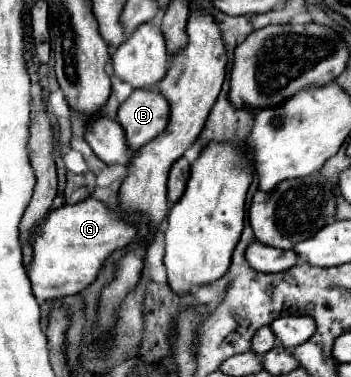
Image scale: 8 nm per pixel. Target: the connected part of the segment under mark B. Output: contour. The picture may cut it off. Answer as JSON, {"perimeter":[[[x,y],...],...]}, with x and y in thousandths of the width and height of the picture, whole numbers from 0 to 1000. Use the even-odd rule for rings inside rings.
{"perimeter":[[[382,239],[336,286],[336,324],[359,350],[376,398],[405,393],[439,361],[467,350],[484,308],[484,276],[450,239]]]}

